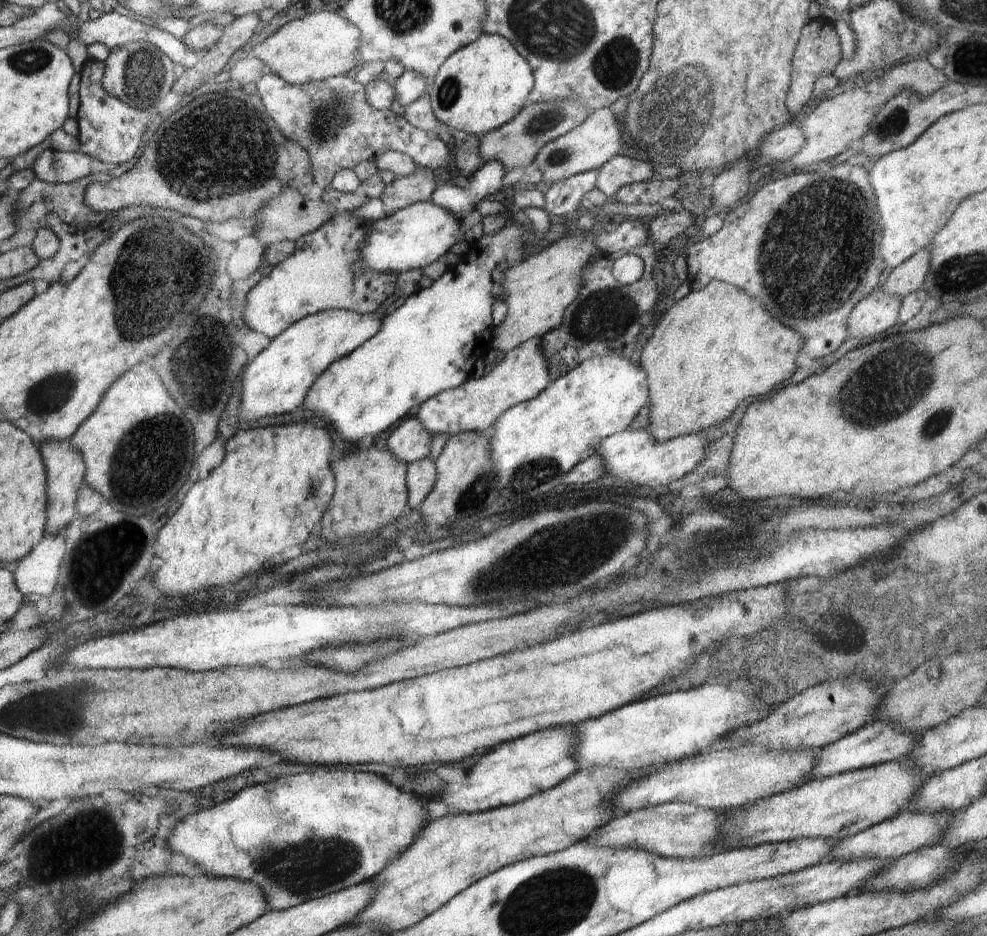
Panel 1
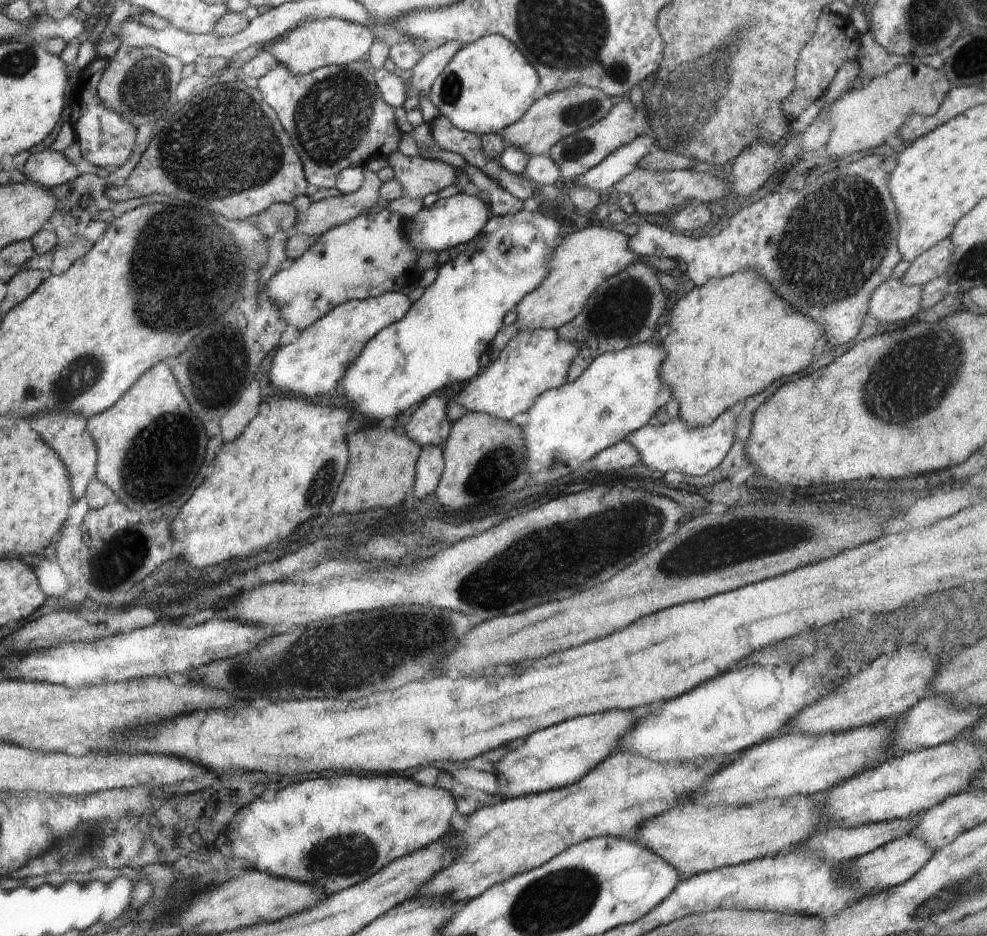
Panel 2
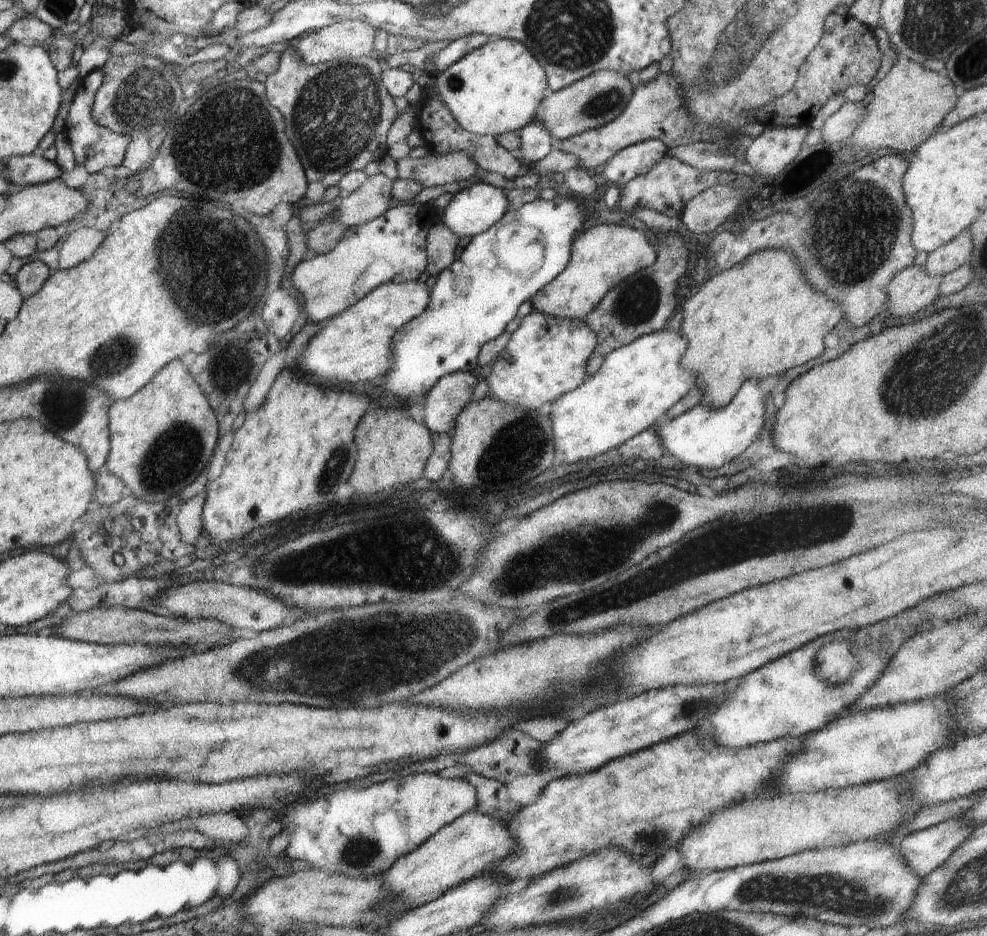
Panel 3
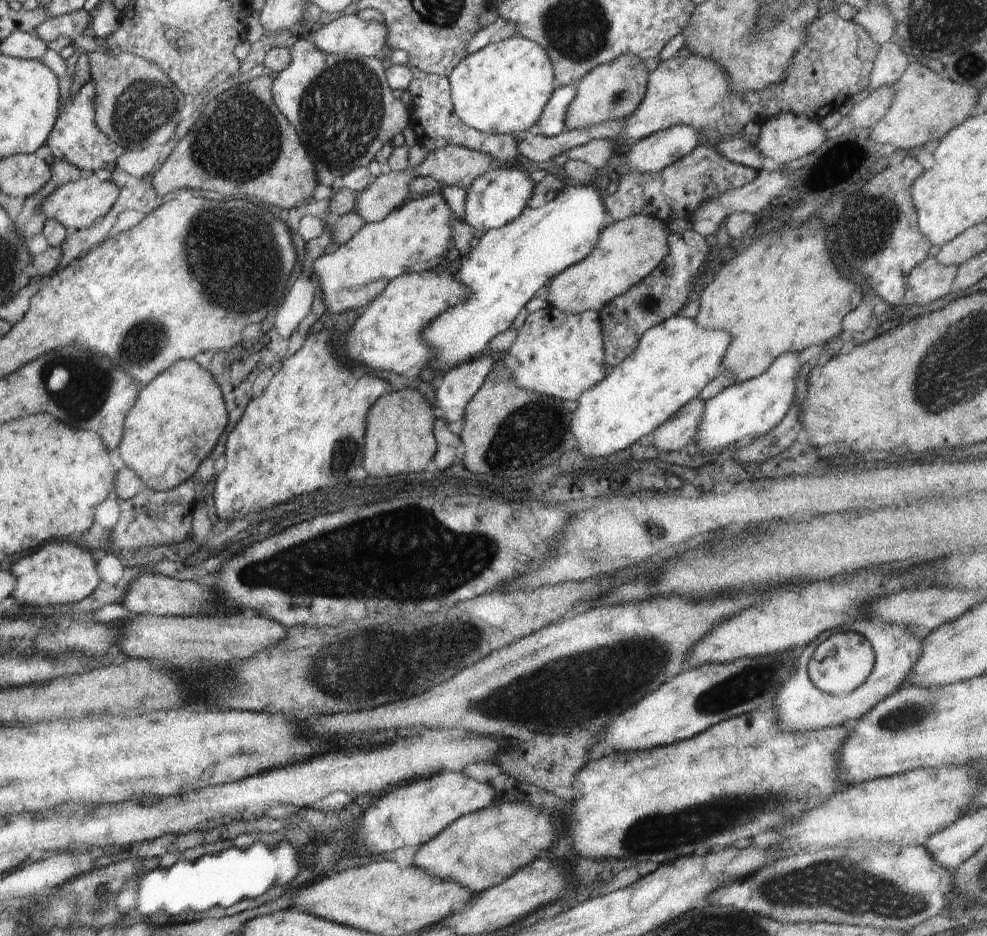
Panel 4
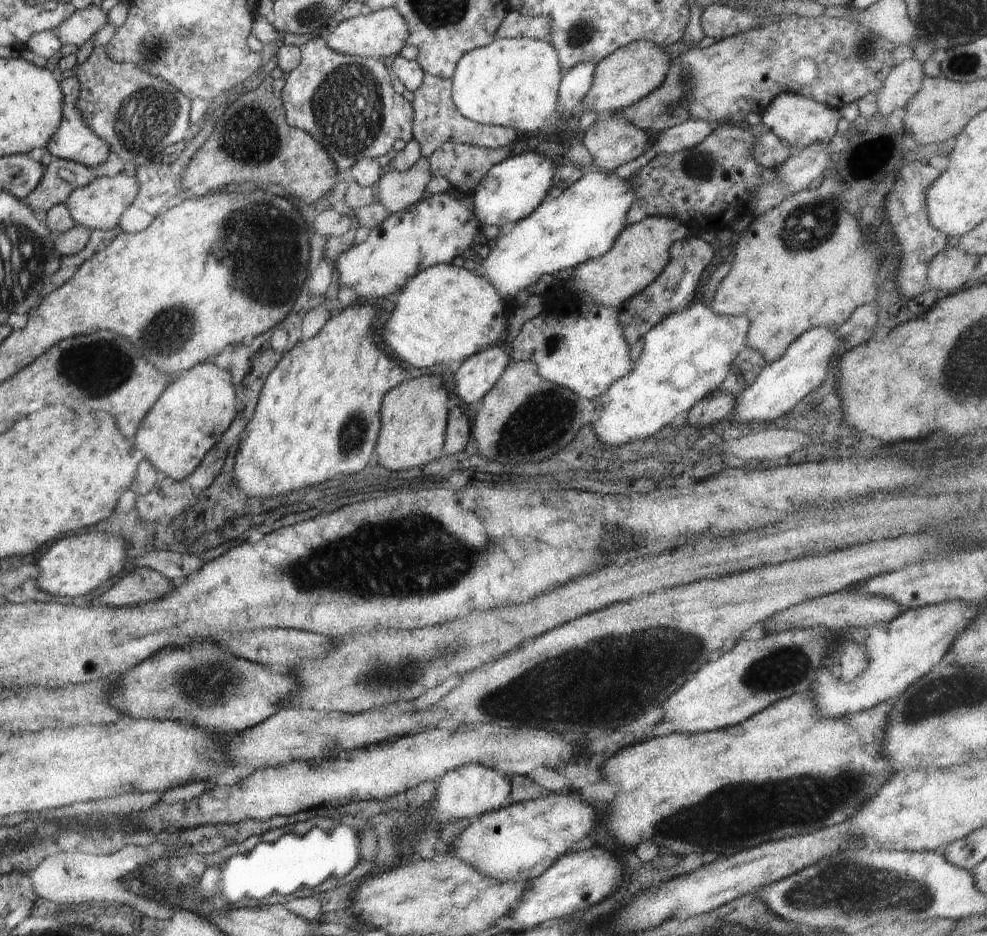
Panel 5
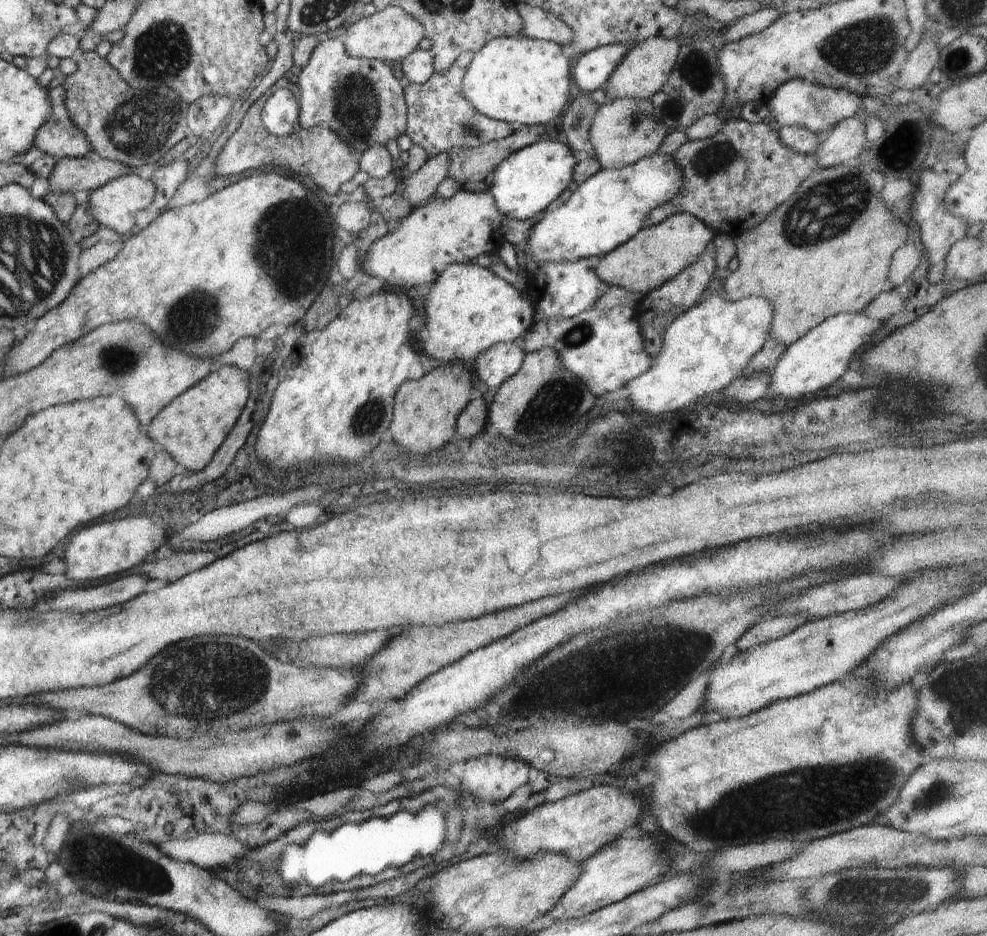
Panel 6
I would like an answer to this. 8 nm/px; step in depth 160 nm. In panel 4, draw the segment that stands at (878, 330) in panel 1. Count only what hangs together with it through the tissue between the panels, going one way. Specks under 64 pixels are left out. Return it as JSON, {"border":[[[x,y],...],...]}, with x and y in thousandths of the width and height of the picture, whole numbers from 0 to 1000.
{"border":[[[948,275],[931,280],[919,297],[919,328],[940,325],[967,310],[971,285],[954,282]]]}

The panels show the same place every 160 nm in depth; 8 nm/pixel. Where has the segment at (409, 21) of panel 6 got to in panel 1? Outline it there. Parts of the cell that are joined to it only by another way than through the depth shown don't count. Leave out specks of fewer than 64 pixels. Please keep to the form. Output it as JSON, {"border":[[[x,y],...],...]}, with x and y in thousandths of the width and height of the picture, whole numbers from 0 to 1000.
{"border":[[[337,12],[313,14],[292,24],[277,38],[270,41],[251,56],[251,60],[268,66],[274,77],[290,88],[305,91],[311,88],[330,85],[348,80],[367,67],[365,60],[366,32]]]}

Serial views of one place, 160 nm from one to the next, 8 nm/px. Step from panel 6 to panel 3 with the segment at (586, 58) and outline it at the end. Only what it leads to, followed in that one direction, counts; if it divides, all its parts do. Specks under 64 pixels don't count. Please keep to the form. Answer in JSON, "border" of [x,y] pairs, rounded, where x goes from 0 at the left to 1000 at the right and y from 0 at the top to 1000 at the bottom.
{"border":[[[547,129],[535,131],[526,145],[532,181],[536,175],[550,170],[559,160],[559,144]]]}

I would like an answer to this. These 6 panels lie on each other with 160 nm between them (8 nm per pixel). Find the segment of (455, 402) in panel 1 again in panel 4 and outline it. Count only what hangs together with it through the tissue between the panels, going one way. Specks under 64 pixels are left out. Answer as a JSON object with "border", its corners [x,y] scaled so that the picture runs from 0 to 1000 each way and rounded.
{"border":[[[555,327],[551,330],[546,330],[541,333],[537,333],[531,347],[524,353],[525,358],[521,362],[517,374],[511,378],[511,391],[516,393],[516,396],[520,397],[520,405],[524,408],[524,411],[527,415],[532,415],[550,422],[558,423],[561,426],[567,427],[585,427],[585,425],[594,419],[597,415],[606,410],[613,402],[616,400],[613,395],[612,389],[612,381],[613,381],[613,372],[611,366],[611,359],[610,359],[610,351],[609,351],[609,344],[607,341],[607,335],[605,332],[592,332],[588,335],[580,335],[574,333],[569,333],[567,330],[563,328]]]}

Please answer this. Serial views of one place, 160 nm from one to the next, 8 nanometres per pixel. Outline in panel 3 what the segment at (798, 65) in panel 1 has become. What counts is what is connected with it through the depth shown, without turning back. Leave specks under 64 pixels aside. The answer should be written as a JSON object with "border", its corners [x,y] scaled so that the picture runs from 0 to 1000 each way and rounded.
{"border":[[[841,14],[833,41],[811,69],[802,96],[777,112],[766,114],[761,124],[776,136],[813,136],[826,126],[829,118],[843,107],[847,98],[855,98],[859,92],[877,92],[888,81],[893,60],[883,30],[860,15]]]}

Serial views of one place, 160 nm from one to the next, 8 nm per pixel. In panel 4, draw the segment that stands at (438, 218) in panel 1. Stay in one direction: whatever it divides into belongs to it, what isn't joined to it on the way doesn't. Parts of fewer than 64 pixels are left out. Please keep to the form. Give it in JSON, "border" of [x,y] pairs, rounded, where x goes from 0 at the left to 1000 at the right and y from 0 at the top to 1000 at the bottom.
{"border":[[[503,175],[487,186],[473,203],[471,214],[471,237],[480,247],[504,245],[527,232],[534,216],[541,207],[542,196],[537,191],[537,178]]]}

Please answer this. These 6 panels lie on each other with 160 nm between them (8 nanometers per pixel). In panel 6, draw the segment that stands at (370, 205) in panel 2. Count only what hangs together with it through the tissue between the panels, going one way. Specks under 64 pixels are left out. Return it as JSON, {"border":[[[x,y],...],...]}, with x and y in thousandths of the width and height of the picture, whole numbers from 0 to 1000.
{"border":[[[451,161],[440,168],[435,168],[434,172],[429,177],[426,177],[421,184],[411,186],[406,194],[407,199],[409,199],[409,203],[406,203],[406,208],[409,209],[416,219],[434,217],[435,214],[442,208],[444,199],[448,196],[448,192],[453,190],[452,186],[454,186],[454,165],[452,165]]]}

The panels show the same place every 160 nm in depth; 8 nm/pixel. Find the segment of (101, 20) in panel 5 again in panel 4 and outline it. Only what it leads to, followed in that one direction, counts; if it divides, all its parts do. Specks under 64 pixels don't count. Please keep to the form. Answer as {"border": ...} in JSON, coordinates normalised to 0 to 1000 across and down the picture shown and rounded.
{"border":[[[86,10],[58,18],[49,18],[37,31],[39,37],[46,46],[57,43],[59,38],[79,41],[85,34],[90,33],[92,17]]]}

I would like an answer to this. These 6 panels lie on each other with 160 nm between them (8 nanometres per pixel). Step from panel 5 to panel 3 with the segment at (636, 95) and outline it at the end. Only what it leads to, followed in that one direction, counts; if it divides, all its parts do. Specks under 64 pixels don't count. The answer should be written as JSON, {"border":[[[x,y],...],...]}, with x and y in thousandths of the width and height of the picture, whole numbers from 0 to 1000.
{"border":[[[620,74],[601,77],[566,97],[556,97],[545,114],[542,128],[547,129],[559,145],[574,149],[626,126],[635,114],[641,96],[640,89],[630,78]]]}

